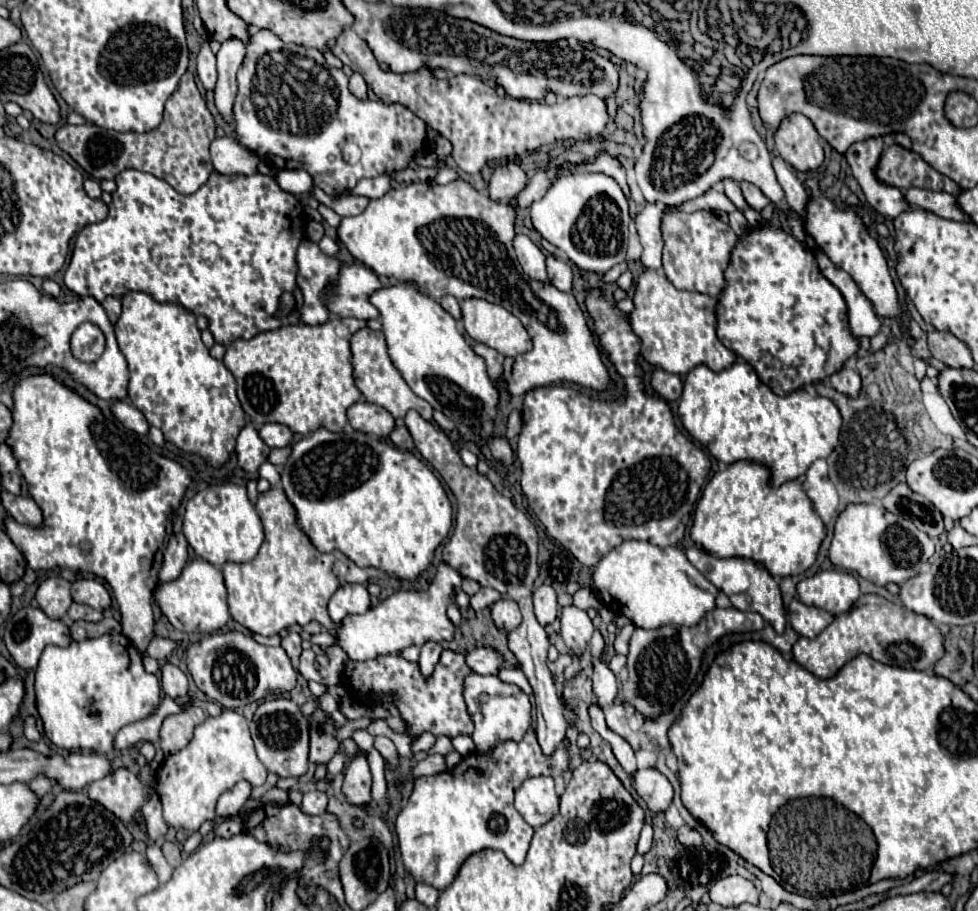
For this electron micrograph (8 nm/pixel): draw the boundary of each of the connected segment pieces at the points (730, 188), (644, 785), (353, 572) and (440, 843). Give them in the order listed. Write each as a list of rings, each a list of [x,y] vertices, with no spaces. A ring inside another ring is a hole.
[[[723,180],[723,192],[725,192],[725,196],[727,196],[739,210],[745,210],[745,208],[747,208],[747,202],[745,202],[745,198],[743,198],[743,194],[741,194],[739,182],[735,182],[735,180]]]
[[[643,768],[633,774],[633,788],[645,800],[651,812],[663,812],[673,800],[673,788],[669,780],[657,768]]]
[[[271,488],[269,492],[259,494],[255,504],[257,514],[265,528],[265,542],[259,554],[245,564],[225,564],[221,568],[225,586],[229,592],[229,612],[231,618],[251,632],[273,636],[291,624],[305,626],[313,618],[321,622],[332,636],[337,630],[333,621],[327,616],[327,600],[331,594],[345,582],[363,584],[371,578],[389,578],[383,570],[361,568],[349,560],[343,552],[333,550],[321,554],[309,542],[309,538],[297,528],[295,508],[289,504],[283,490]]]
[[[531,728],[521,742],[513,742],[513,740],[497,742],[497,746],[493,746],[489,752],[483,752],[483,754],[471,752],[455,768],[451,768],[443,774],[417,778],[413,784],[409,802],[401,810],[401,814],[397,816],[397,822],[395,822],[395,832],[399,838],[403,864],[411,872],[411,876],[417,882],[427,882],[427,884],[435,886],[437,890],[443,890],[445,886],[449,886],[453,882],[463,860],[483,848],[503,850],[505,856],[513,864],[523,864],[527,858],[527,852],[529,852],[529,842],[533,838],[533,828],[521,818],[521,814],[513,806],[515,788],[521,786],[521,782],[525,782],[531,776],[545,774],[545,776],[557,778],[557,776],[565,774],[571,764],[569,746],[571,746],[571,742],[567,738],[563,738],[561,746],[557,746],[557,750],[553,754],[543,754],[543,750],[537,742],[537,734]]]

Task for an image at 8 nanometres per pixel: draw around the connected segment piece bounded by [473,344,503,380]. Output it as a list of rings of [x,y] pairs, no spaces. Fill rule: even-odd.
[[[475,344],[473,350],[475,350],[479,356],[485,358],[489,376],[491,376],[493,380],[499,380],[499,378],[501,378],[501,372],[503,372],[503,356],[501,356],[497,350],[493,350],[493,348],[485,346],[485,344]]]

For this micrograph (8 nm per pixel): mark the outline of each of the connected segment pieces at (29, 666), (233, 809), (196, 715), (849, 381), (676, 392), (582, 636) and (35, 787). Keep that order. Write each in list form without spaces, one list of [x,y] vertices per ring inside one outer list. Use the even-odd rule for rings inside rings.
[[[25,606],[7,618],[3,640],[5,640],[5,646],[11,652],[13,660],[17,662],[17,666],[21,666],[25,670],[33,670],[37,666],[39,656],[45,646],[49,646],[49,644],[67,646],[71,642],[69,630],[63,620],[51,620],[45,616],[45,612],[41,608],[33,608],[33,606]]]
[[[237,782],[233,788],[223,792],[217,800],[217,816],[229,818],[239,812],[239,808],[245,804],[245,800],[251,796],[251,786],[249,782]]]
[[[191,706],[189,710],[181,712],[181,714],[173,714],[169,718],[163,720],[161,732],[159,732],[159,744],[161,750],[165,752],[165,756],[171,756],[179,750],[183,750],[191,738],[193,738],[193,730],[195,726],[199,726],[205,720],[205,712],[197,706]]]
[[[843,366],[835,374],[831,374],[831,386],[847,396],[857,396],[861,390],[861,378],[855,370]]]
[[[657,368],[653,372],[653,378],[651,378],[651,386],[659,392],[661,398],[665,398],[667,402],[673,402],[681,396],[681,390],[683,390],[683,376],[677,376],[677,374],[671,374],[671,372],[665,372],[663,368]]]
[[[565,606],[561,608],[559,620],[561,620],[561,636],[565,644],[579,656],[585,650],[595,630],[591,618],[587,616],[587,612],[579,610],[577,606]]]
[[[37,774],[37,778],[33,778],[33,782],[29,782],[29,786],[31,786],[31,790],[35,792],[35,794],[39,794],[39,796],[45,796],[51,788],[53,788],[53,780],[51,778],[47,778],[45,774]]]

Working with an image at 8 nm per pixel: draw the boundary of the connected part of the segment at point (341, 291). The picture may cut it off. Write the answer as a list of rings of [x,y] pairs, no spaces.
[[[355,262],[343,264],[339,282],[327,290],[327,306],[337,316],[353,316],[361,320],[379,318],[379,310],[369,302],[369,294],[381,290],[381,282],[373,270]]]

